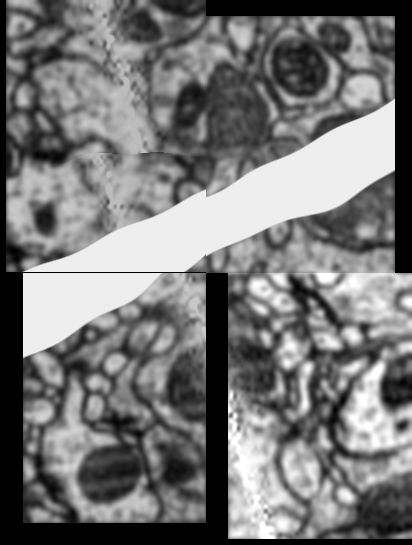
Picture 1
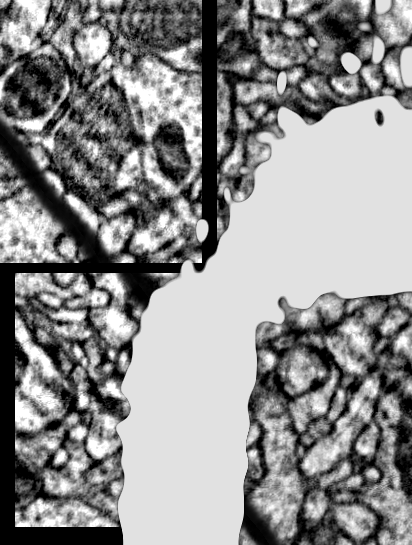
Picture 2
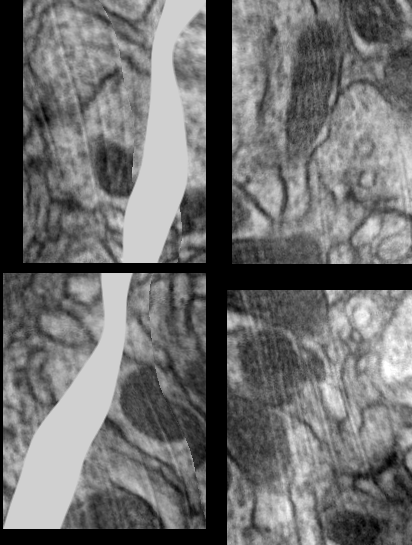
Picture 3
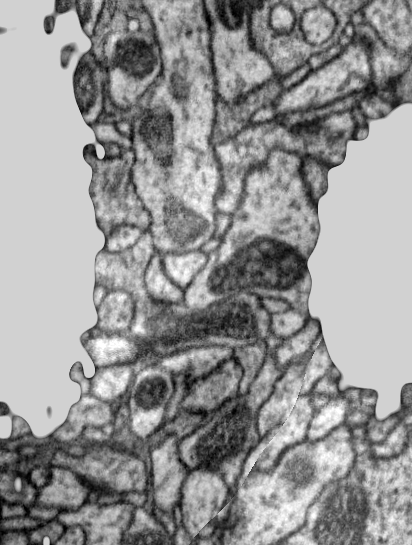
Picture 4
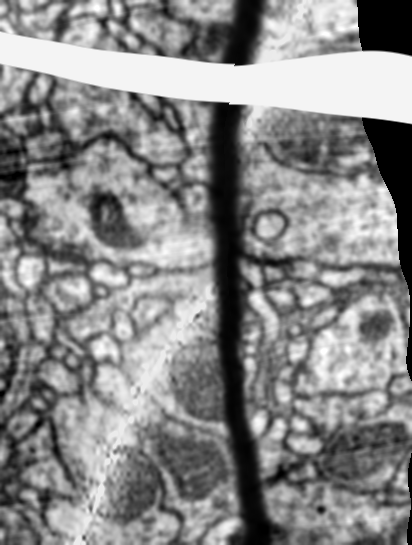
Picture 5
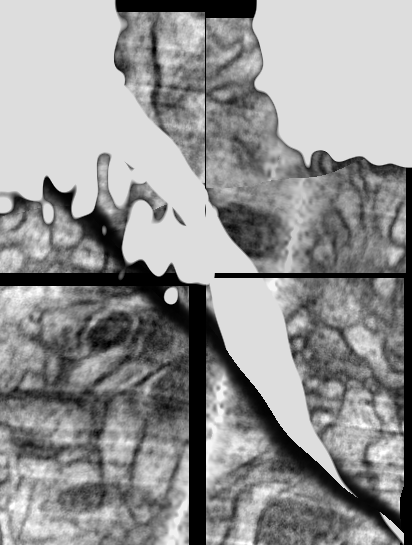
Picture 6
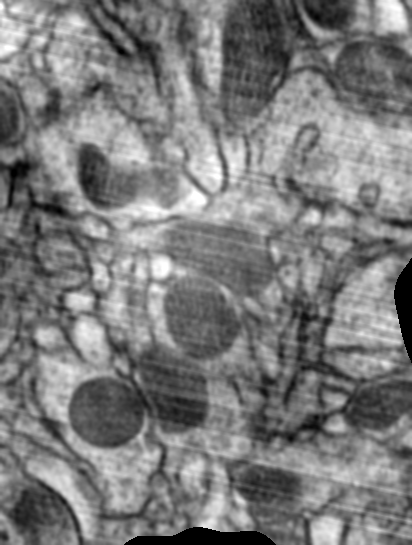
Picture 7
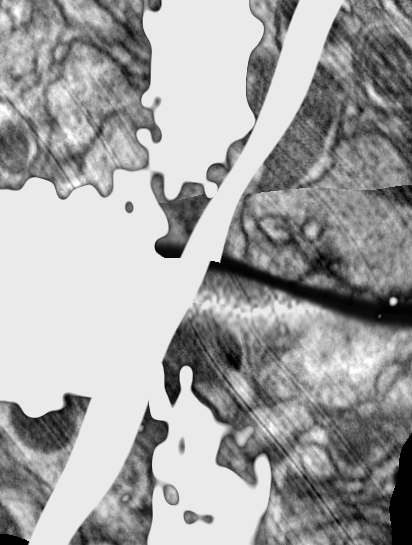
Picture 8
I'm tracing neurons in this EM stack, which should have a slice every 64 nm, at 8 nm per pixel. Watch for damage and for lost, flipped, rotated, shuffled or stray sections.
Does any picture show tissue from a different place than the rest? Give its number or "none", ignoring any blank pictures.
none

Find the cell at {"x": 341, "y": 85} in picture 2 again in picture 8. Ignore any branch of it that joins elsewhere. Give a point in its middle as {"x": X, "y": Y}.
{"x": 47, "y": 23}

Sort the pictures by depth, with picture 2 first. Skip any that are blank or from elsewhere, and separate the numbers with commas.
2, 1, 5, 7, 3, 8, 6, 4

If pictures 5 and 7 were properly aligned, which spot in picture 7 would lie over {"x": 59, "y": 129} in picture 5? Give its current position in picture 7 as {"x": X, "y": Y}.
{"x": 52, "y": 80}

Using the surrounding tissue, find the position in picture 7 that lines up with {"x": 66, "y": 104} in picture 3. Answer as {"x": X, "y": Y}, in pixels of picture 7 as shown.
{"x": 63, "y": 112}

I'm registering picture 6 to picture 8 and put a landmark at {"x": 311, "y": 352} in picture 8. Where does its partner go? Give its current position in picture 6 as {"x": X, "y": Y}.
{"x": 1, "y": 342}

